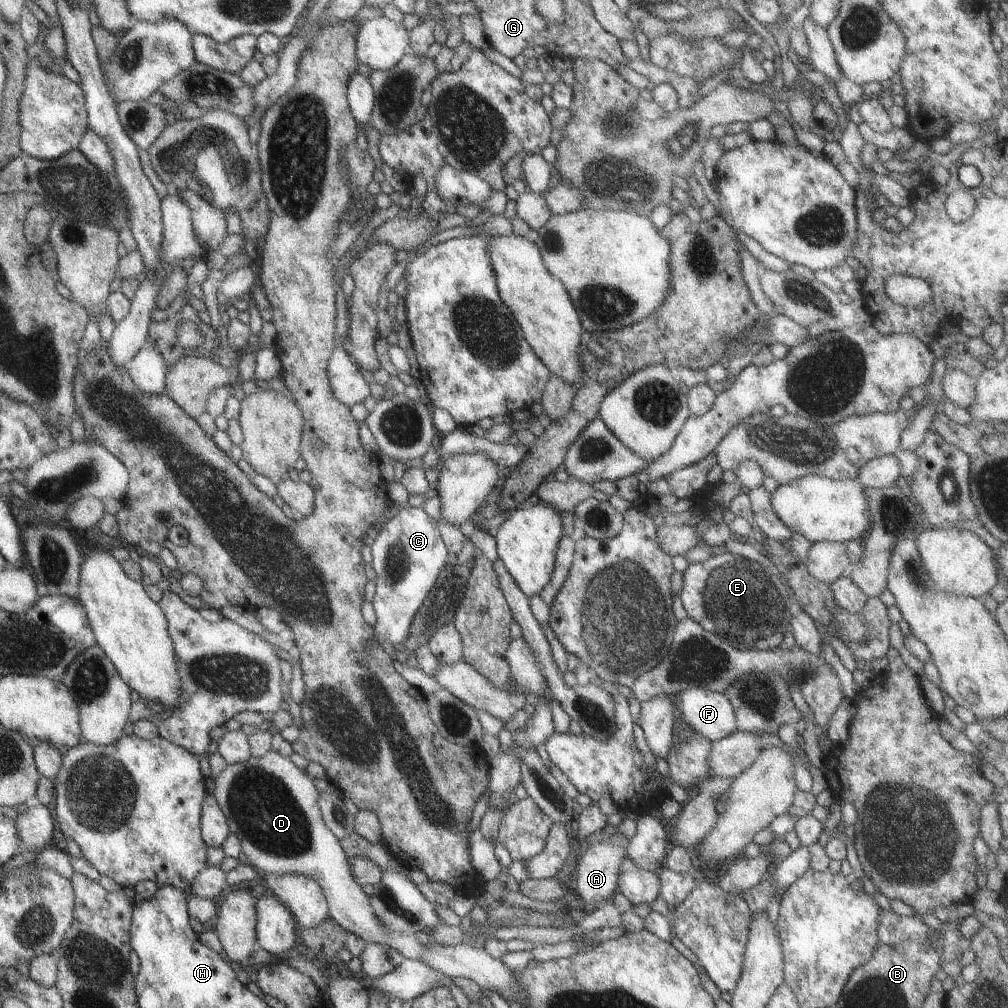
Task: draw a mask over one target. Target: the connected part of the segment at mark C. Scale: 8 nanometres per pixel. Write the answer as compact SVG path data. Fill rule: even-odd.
M403 504L393 518L384 524L380 523L377 529L379 534L373 540L373 544L369 546L371 550L371 562L369 564L375 571L375 580L373 580L375 590L371 599L375 624L372 626L373 638L371 640L379 646L383 642L393 645L401 642L407 636L414 614L427 596L427 592L434 585L437 573L445 565L448 552L437 530L436 520L427 515L422 507L410 507Z

